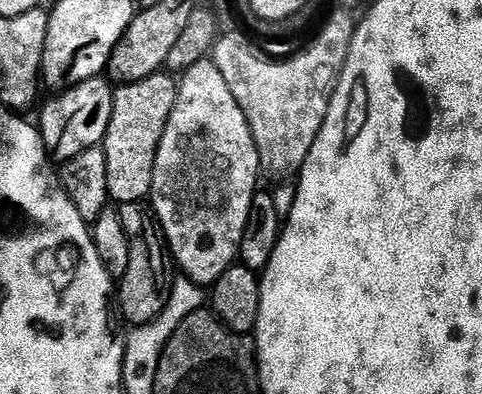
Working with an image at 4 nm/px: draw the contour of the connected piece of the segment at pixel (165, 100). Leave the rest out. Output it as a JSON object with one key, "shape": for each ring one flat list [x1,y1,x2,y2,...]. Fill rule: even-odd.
{"shape":[[163,71,148,75,148,79,140,79,136,83,118,85,114,91,112,103,112,123,108,123,106,137,100,148,108,159,108,195,115,206,121,207,137,201,145,202,152,191,152,171,156,167,156,151,160,147,160,139,164,139,164,127,168,127,168,115,172,115,172,107,176,107,178,81,170,78,169,72]]}

